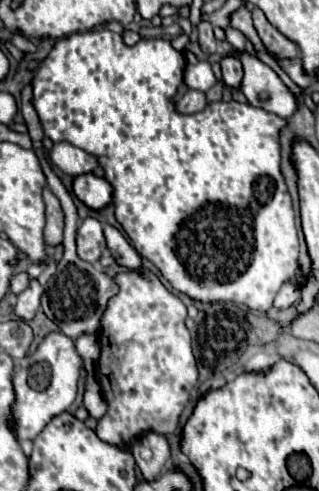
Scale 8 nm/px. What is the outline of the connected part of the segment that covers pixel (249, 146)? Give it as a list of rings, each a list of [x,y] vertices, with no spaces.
[[[110,30],[100,32],[74,32],[64,38],[58,38],[50,54],[40,64],[38,72],[32,78],[32,104],[38,112],[38,118],[42,122],[44,134],[52,142],[70,142],[72,146],[82,148],[84,152],[92,154],[98,160],[98,166],[104,170],[104,178],[114,186],[114,208],[116,208],[116,220],[120,222],[122,230],[128,234],[134,250],[152,262],[160,274],[170,282],[170,286],[190,296],[198,302],[238,302],[258,312],[268,312],[272,308],[272,300],[278,294],[280,286],[294,278],[298,268],[298,234],[294,224],[294,210],[292,200],[286,190],[284,178],[280,174],[280,144],[278,144],[278,132],[284,126],[284,118],[270,114],[262,108],[252,108],[250,104],[240,104],[236,100],[230,102],[212,102],[194,116],[182,116],[176,112],[174,98],[176,88],[184,79],[184,54],[176,52],[168,40],[156,38],[156,40],[140,40],[134,46],[126,46],[122,42],[122,36]]]

